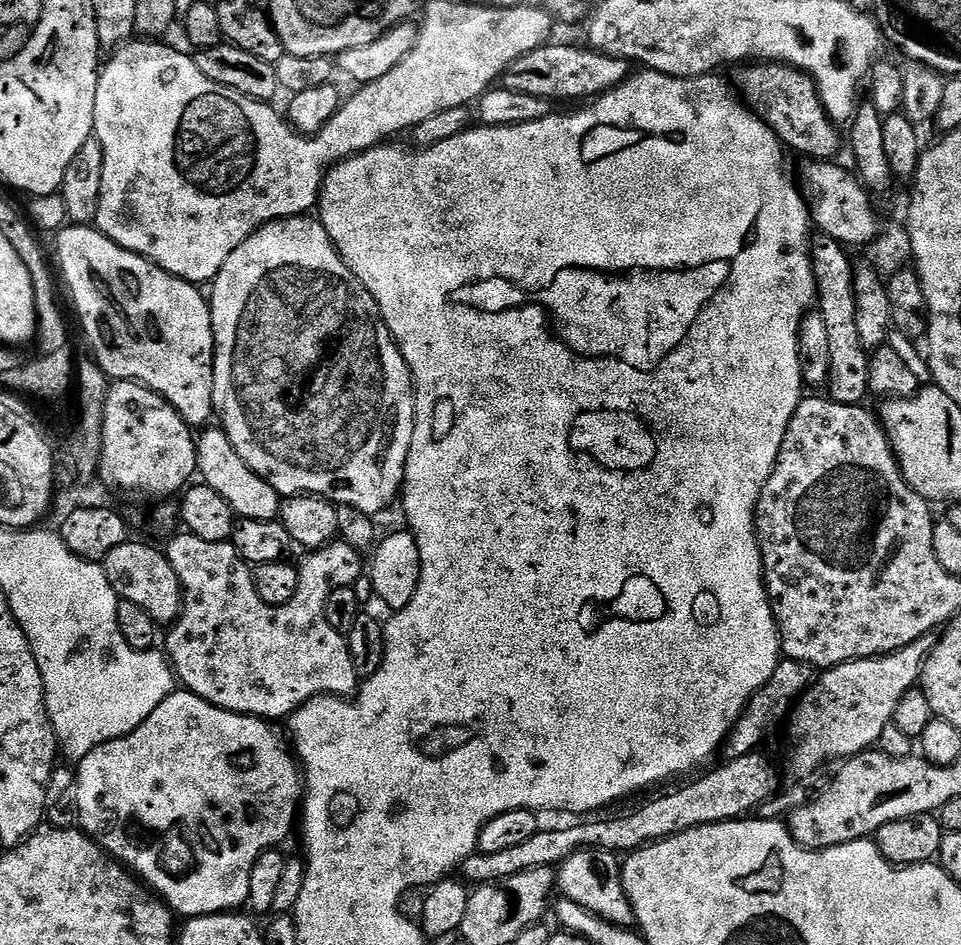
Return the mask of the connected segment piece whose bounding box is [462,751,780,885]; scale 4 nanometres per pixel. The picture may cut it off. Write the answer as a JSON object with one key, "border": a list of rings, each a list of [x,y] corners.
{"border":[[[755,751],[749,756],[721,763],[721,768],[706,773],[701,780],[696,780],[677,792],[668,792],[657,800],[648,800],[641,808],[636,808],[625,816],[612,816],[609,820],[592,818],[589,819],[592,820],[589,824],[572,824],[569,828],[552,828],[549,832],[548,829],[541,830],[534,834],[534,838],[522,842],[522,846],[498,850],[498,854],[477,851],[476,855],[464,860],[463,879],[468,882],[476,880],[477,885],[491,884],[493,880],[505,880],[514,874],[522,874],[522,870],[559,866],[566,858],[581,850],[631,854],[646,844],[677,836],[700,824],[721,824],[723,820],[747,817],[751,808],[766,803],[780,788],[780,776],[776,773],[775,766],[760,755],[759,751]]]}

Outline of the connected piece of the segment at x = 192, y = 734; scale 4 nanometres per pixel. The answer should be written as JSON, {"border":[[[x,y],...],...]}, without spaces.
{"border":[[[177,690],[169,694],[169,696],[161,702],[158,710],[154,710],[154,714],[150,714],[150,718],[146,718],[146,722],[142,722],[142,726],[138,726],[128,736],[122,738],[114,738],[110,742],[98,745],[94,750],[90,750],[90,754],[86,754],[86,758],[78,761],[80,768],[76,772],[76,812],[80,815],[78,821],[79,827],[87,832],[113,860],[124,865],[125,868],[131,870],[159,899],[163,900],[177,917],[191,918],[193,916],[213,916],[219,912],[234,912],[243,909],[248,903],[248,895],[250,894],[250,870],[254,870],[254,862],[258,862],[258,858],[264,852],[270,852],[281,847],[280,843],[287,838],[292,832],[292,827],[297,827],[298,813],[302,808],[302,797],[304,795],[305,785],[302,783],[302,768],[298,763],[297,757],[294,755],[293,749],[287,743],[280,741],[280,736],[275,732],[273,725],[269,721],[258,716],[244,716],[241,712],[228,712],[225,708],[214,706],[210,702],[206,702],[201,696],[196,696],[193,692],[187,690]]]}

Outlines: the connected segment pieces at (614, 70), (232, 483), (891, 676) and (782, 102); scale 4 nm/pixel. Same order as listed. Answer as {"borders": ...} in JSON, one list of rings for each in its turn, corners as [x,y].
{"borders":[[[[549,42],[544,47],[536,48],[530,54],[514,61],[503,77],[503,87],[559,102],[559,100],[576,100],[579,96],[595,98],[612,88],[617,88],[630,75],[629,61],[621,57],[607,56],[604,52],[581,46],[579,43],[578,45],[556,43]]],[[[208,426],[199,433],[196,442],[196,466],[201,481],[222,494],[232,511],[241,520],[275,520],[279,517],[282,498],[242,458],[238,458],[238,450],[230,442],[230,438],[224,431],[216,426]]],[[[931,635],[918,638],[914,642],[910,642],[910,646],[902,646],[902,650],[893,652],[890,656],[871,656],[865,660],[851,660],[845,664],[840,664],[837,668],[827,669],[823,673],[824,676],[815,681],[811,688],[804,691],[803,696],[797,699],[794,707],[790,712],[790,720],[792,716],[792,772],[796,776],[808,776],[811,772],[816,772],[823,766],[827,760],[836,760],[843,762],[849,756],[856,756],[860,752],[869,751],[873,746],[879,745],[882,738],[882,730],[886,730],[886,726],[892,723],[894,714],[898,710],[898,702],[902,702],[902,694],[906,694],[910,689],[917,687],[920,682],[920,673],[924,671],[924,663],[928,661],[928,656],[932,652],[934,640]]],[[[752,62],[737,67],[735,72],[734,87],[744,103],[763,116],[791,151],[793,148],[812,160],[827,161],[835,157],[832,155],[840,148],[841,129],[828,119],[828,111],[820,100],[820,89],[811,76],[775,62]]]]}

